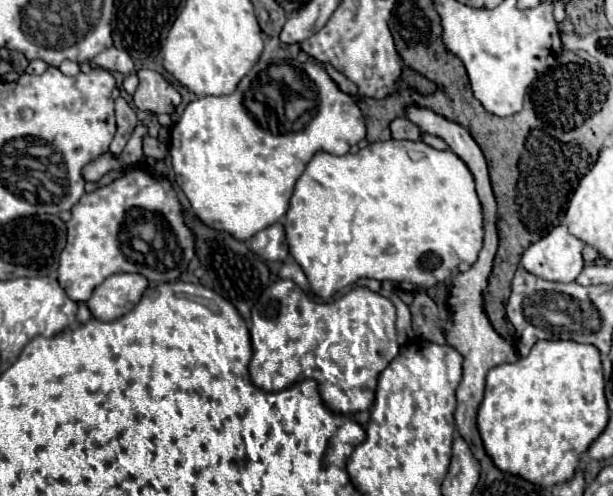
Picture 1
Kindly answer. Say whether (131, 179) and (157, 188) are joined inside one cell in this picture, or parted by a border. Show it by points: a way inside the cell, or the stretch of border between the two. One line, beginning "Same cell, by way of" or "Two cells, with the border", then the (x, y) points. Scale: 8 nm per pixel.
Same cell, by way of (141, 177)

